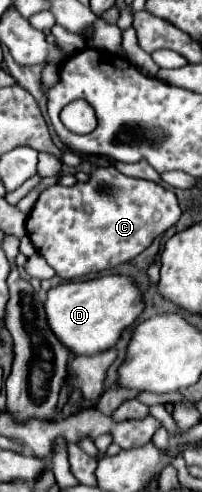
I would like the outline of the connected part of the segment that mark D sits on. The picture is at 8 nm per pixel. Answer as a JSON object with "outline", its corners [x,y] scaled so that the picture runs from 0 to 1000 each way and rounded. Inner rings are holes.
{"outline":[[[510,559],[431,571],[302,575],[233,596],[223,632],[252,669],[361,722],[470,722],[550,709],[599,677],[708,636],[718,612],[678,575],[629,559]]]}

